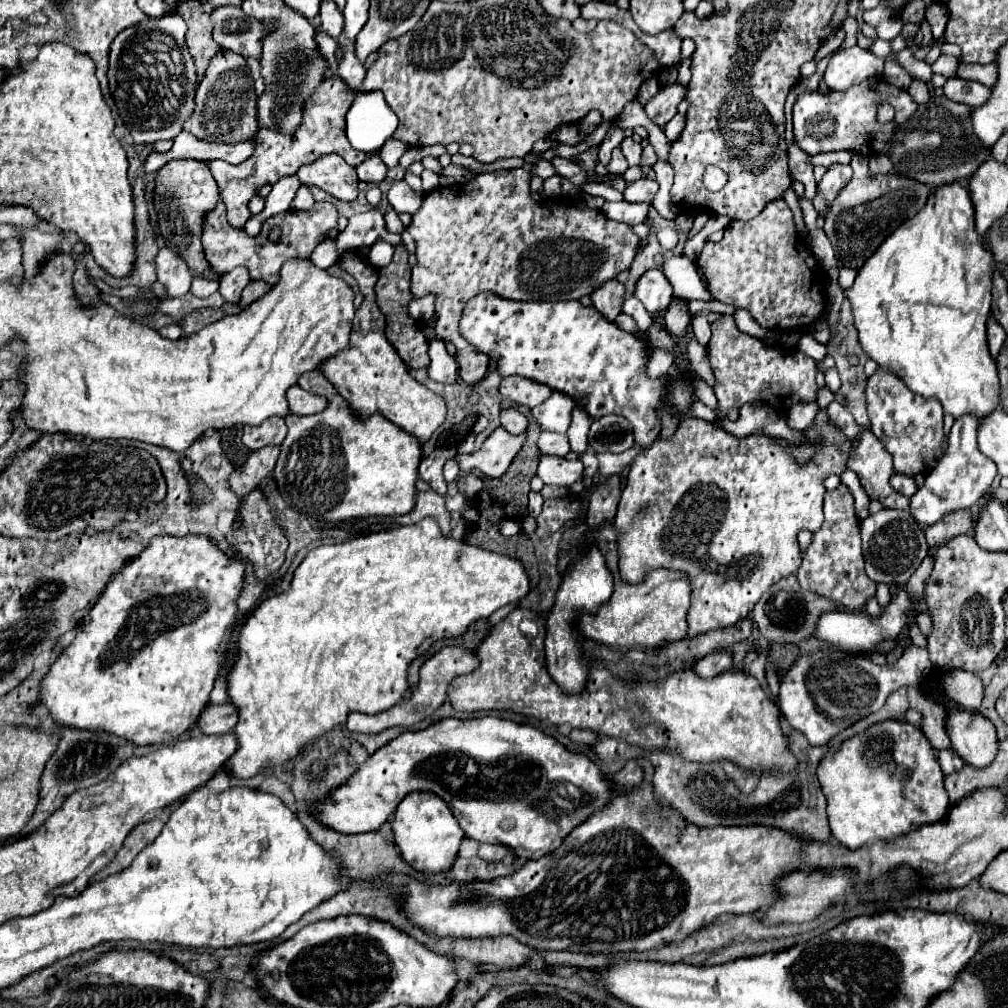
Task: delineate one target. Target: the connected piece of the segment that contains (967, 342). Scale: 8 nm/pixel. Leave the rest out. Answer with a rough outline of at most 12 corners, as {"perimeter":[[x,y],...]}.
{"perimeter":[[964,181],[866,259],[858,341],[954,419],[1002,407]]}

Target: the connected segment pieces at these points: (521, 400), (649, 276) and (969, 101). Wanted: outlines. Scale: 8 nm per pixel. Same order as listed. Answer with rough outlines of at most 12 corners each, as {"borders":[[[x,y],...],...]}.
{"borders":[[[518,377],[502,379],[498,393],[530,409],[552,395],[550,387]],[[660,269],[640,277],[634,297],[654,317],[668,309],[672,285]],[[948,79],[944,97],[968,107],[986,103],[990,89],[978,81]]]}

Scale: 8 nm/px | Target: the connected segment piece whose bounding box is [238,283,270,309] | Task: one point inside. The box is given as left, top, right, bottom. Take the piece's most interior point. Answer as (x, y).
(254, 291)

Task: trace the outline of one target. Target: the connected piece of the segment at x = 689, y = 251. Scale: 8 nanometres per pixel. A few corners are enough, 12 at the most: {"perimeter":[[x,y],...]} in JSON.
{"perimeter":[[704,235],[686,241],[684,253],[696,259],[704,247]]}

